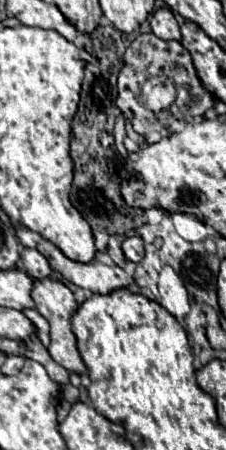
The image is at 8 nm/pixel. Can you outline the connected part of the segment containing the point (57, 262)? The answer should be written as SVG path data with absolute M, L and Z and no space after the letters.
M18 229L16 237L24 247L32 247L32 249L38 249L40 253L44 253L44 257L48 259L52 269L56 269L64 279L72 281L74 285L78 285L82 289L106 295L120 287L132 285L132 277L128 277L122 267L116 267L116 265L108 267L108 265L100 263L98 259L92 259L90 263L72 261L56 245L42 239L38 233L34 233L30 229Z

